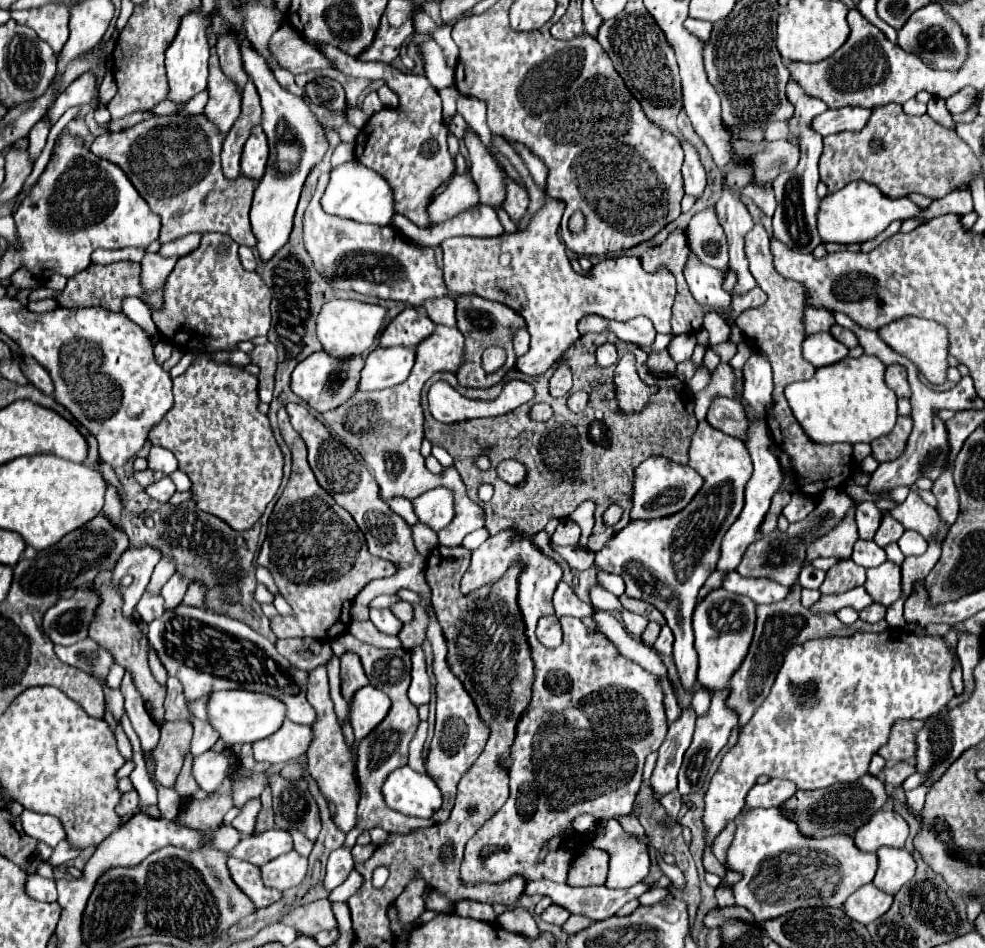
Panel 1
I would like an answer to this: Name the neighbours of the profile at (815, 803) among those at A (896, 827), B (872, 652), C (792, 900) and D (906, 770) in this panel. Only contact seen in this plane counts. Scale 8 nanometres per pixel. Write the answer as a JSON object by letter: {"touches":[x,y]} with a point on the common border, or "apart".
{"A":{"touches":[866,822]},"B":{"touches":[834,784]},"C":{"touches":[816,837]},"D":{"touches":[884,783]}}

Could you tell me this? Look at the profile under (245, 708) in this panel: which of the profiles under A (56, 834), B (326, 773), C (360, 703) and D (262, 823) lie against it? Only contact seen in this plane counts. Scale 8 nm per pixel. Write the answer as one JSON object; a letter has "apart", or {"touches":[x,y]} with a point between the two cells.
{"A":"apart","B":"apart","C":"apart","D":"apart"}

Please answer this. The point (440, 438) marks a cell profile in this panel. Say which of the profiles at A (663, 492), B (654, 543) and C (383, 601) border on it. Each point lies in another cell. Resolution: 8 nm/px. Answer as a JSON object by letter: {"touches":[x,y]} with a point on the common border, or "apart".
{"A":{"touches":[634,476]},"B":{"touches":[612,536]},"C":"apart"}

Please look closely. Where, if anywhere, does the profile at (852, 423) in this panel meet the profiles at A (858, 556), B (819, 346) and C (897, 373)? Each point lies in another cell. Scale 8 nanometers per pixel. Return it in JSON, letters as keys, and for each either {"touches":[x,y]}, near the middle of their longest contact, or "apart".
{"A":"apart","B":{"touches":[832,364]},"C":{"touches":[887,384]}}

